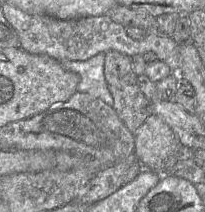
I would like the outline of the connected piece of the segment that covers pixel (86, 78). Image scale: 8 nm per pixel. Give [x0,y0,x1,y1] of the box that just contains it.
[59,52,113,106]

